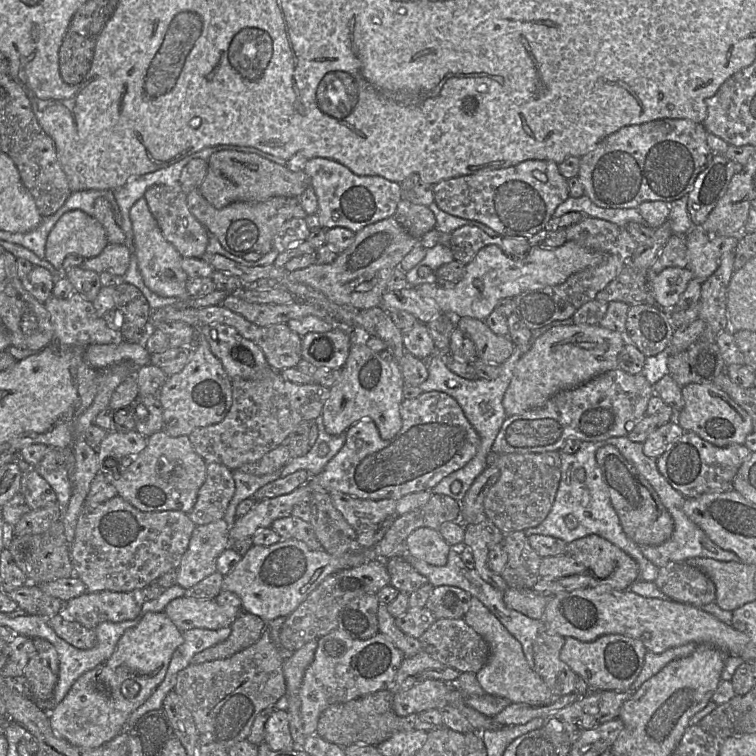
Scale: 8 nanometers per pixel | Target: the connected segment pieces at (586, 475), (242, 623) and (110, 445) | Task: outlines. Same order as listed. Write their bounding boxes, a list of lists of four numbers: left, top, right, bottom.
[[525,442,658,581],[191,611,267,664],[98,429,147,471]]

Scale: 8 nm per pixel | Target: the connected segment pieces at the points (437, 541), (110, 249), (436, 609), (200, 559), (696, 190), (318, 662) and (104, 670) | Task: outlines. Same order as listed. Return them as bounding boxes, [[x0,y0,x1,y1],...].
[[406,527,453,566],[83,242,133,276],[425,585,471,619],[177,519,231,589],[687,154,744,227],[298,628,405,736],[48,612,183,749]]

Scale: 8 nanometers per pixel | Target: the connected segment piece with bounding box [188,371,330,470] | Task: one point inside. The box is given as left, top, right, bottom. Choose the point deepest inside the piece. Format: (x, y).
(264, 413)

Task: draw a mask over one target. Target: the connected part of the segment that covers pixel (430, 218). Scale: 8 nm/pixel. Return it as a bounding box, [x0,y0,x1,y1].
[394,199,436,240]

